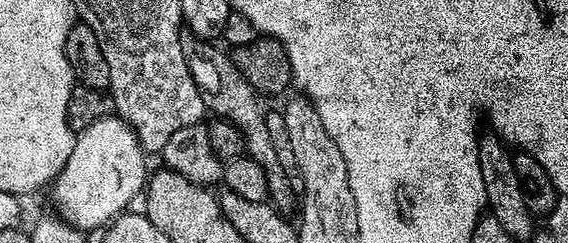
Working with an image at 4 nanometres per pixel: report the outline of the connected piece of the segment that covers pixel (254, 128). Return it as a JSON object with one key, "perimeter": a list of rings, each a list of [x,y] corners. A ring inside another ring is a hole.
{"perimeter":[[[188,33],[182,34],[181,44],[191,77],[205,102],[206,112],[212,113],[218,119],[231,121],[231,125],[235,125],[243,133],[246,156],[263,165],[263,173],[267,173],[269,199],[273,206],[278,209],[286,209],[285,207],[291,206],[292,203],[294,206],[295,195],[293,199],[293,191],[289,188],[290,176],[279,161],[279,153],[271,141],[271,133],[267,133],[266,108],[261,108],[262,100],[243,77],[240,68],[233,63],[232,54],[228,50],[220,51],[216,42],[196,39]]]}

